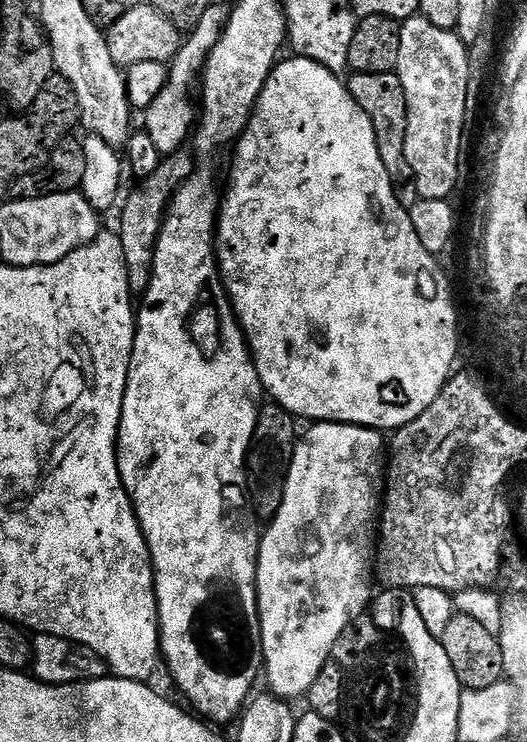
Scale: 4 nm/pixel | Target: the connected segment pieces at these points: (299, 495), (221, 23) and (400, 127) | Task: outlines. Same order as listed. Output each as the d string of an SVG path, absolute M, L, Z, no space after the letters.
M316 422L311 425L308 433L299 437L292 455L292 464L283 482L284 497L280 509L271 517L272 524L263 529L260 538L260 558L256 563L254 582L258 586L258 619L262 622L262 650L264 651L263 671L268 671L268 684L271 695L279 696L289 702L295 696L307 697L310 686L314 686L314 678L322 674L322 666L332 660L332 648L338 642L342 630L352 619L365 615L368 603L372 600L372 584L374 585L374 557L378 551L378 525L382 519L382 505L386 491L386 440L374 428L363 428L357 424L334 424Z
M214 2L209 6L206 14L202 14L200 21L195 24L191 32L187 33L176 57L170 61L167 86L161 90L158 98L154 98L154 102L150 102L147 108L143 109L143 131L153 139L154 146L158 146L161 157L181 151L185 147L184 143L187 140L189 143L190 137L193 135L194 125L198 120L198 108L195 103L192 105L192 87L195 84L197 87L208 63L208 55L214 50L214 46L218 46L229 17L229 5L227 7L220 2Z
M358 72L347 77L346 83L350 94L362 106L374 126L374 138L378 142L378 154L382 154L382 162L397 185L402 206L411 210L418 199L412 167L406 158L406 134L408 133L408 102L406 90L402 88L400 77L395 72L370 74Z

